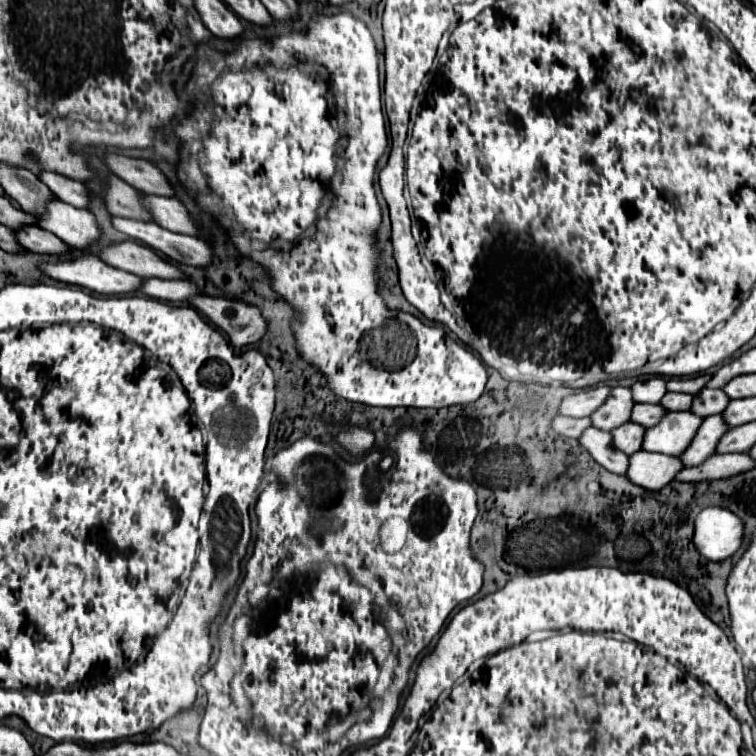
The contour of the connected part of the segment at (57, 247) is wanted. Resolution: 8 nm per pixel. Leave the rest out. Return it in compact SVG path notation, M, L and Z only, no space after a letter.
M26 225L14 231L16 241L34 253L66 253L66 245L50 231L42 231L38 225Z

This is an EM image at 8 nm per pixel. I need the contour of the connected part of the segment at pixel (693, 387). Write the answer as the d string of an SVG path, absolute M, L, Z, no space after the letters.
M704 373L704 375L698 375L698 377L688 377L688 379L668 379L666 381L666 389L668 391L676 391L676 393L698 393L706 381L710 379L710 373Z

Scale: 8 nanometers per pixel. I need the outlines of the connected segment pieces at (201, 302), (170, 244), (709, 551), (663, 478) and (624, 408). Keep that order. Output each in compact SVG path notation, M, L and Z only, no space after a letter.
M198 295L190 297L188 303L200 313L204 313L216 327L220 327L230 337L234 347L256 343L266 333L262 313L258 313L258 309L242 301Z
M112 217L110 219L114 229L122 231L124 235L142 241L144 245L162 251L170 259L194 267L208 265L212 261L212 251L210 247L190 235L180 235L166 231L150 221L136 221L136 219L124 219L124 217Z
M706 507L696 515L692 543L708 561L722 561L736 553L742 543L744 525L728 509Z
M636 451L628 457L628 471L626 477L648 491L662 489L674 479L674 473L682 469L682 463L676 457L660 455L660 453L648 453L648 451Z
M614 387L608 395L608 399L590 415L592 425L604 431L610 431L618 425L622 425L622 421L630 421L630 409L632 409L634 401L630 397L630 389L628 387Z

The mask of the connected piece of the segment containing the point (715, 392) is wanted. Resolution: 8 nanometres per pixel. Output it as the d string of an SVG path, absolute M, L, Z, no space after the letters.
M702 389L698 395L694 395L690 411L700 417L718 415L722 413L722 409L726 409L726 401L730 399L726 397L726 393L722 393L722 389Z

